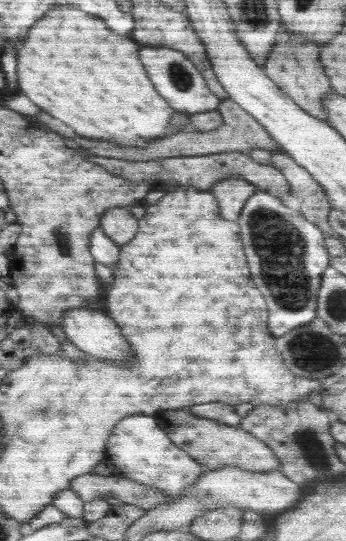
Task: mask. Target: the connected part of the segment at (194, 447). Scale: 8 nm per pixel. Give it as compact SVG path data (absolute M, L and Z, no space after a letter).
M183 409L157 412L155 419L170 441L196 459L206 471L223 469L225 466L239 467L243 471L253 471L253 473L281 471L273 450L239 427L223 425L211 419L199 419Z

